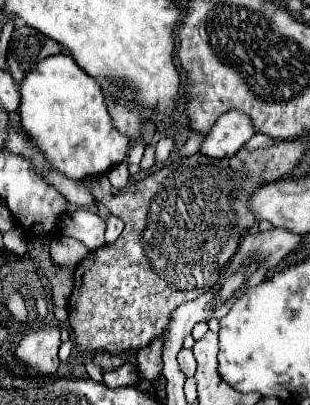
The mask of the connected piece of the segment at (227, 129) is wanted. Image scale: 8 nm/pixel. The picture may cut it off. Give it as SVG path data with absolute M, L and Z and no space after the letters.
M229 111L215 121L201 147L201 153L215 159L233 157L255 133L257 131L251 125L251 117L239 111Z

